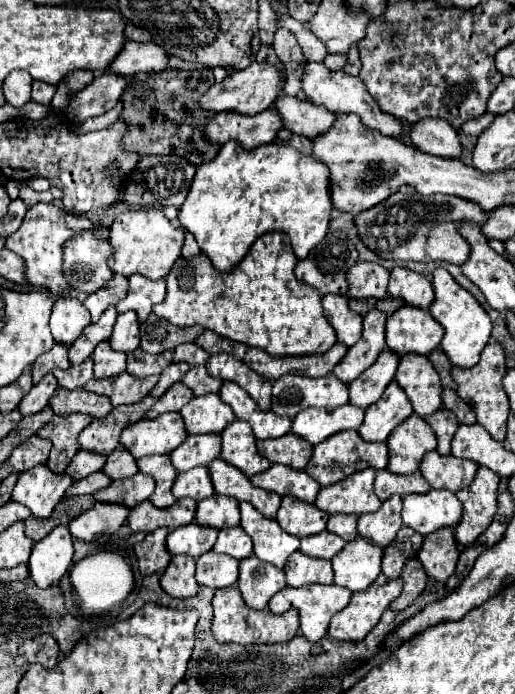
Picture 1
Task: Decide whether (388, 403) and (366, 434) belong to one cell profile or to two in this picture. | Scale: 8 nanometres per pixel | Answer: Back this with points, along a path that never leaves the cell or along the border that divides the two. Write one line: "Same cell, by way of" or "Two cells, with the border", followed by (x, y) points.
Same cell, by way of (383, 420)

